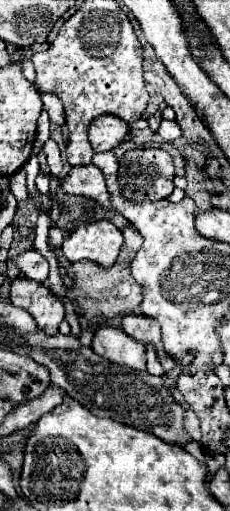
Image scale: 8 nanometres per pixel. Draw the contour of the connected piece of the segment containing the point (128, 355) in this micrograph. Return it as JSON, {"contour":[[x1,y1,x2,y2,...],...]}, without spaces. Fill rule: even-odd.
{"contour":[[99,327,93,335,91,343,93,351,113,363,131,367,131,369,147,369,145,345,133,341,121,327]]}

